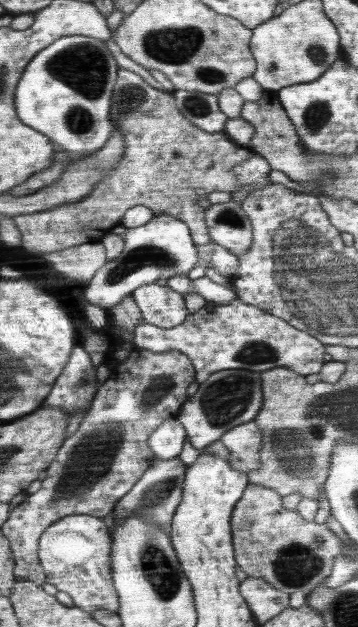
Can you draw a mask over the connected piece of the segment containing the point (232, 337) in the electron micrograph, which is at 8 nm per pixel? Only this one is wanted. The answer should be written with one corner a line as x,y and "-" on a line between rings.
239,298
229,304
206,301
199,311
189,314
179,326
169,329
141,322
135,326
133,341
138,348
151,352
183,352
191,359
199,384
214,372
229,369
262,373
272,368
285,367
307,376
318,373
325,358
325,344
318,338
257,306
241,302

